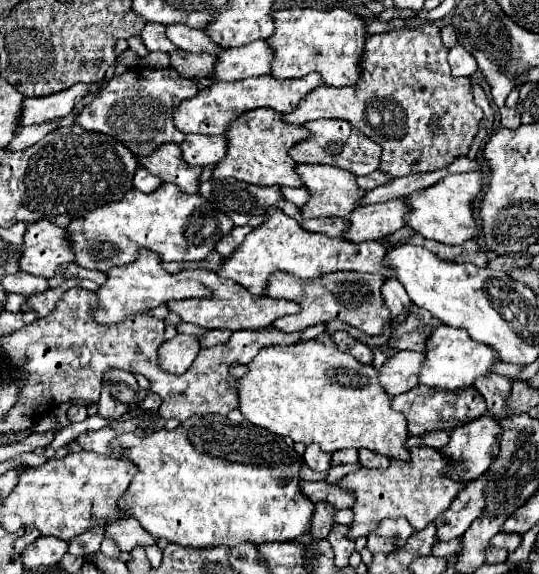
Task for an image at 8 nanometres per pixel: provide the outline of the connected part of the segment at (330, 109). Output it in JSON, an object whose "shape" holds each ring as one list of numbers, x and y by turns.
{"shape":[[431,23,371,35,365,45,365,57,361,63,363,73,357,87,317,87,315,91,311,91,311,95,301,99,295,111,283,115,283,119,295,125,305,125,315,119,349,121,363,135,383,147,379,169,393,177,441,169,453,163,457,157,467,155,483,119,481,107,477,107,473,101,471,77,453,77,449,73,447,53,449,49,441,41,441,29]]}

